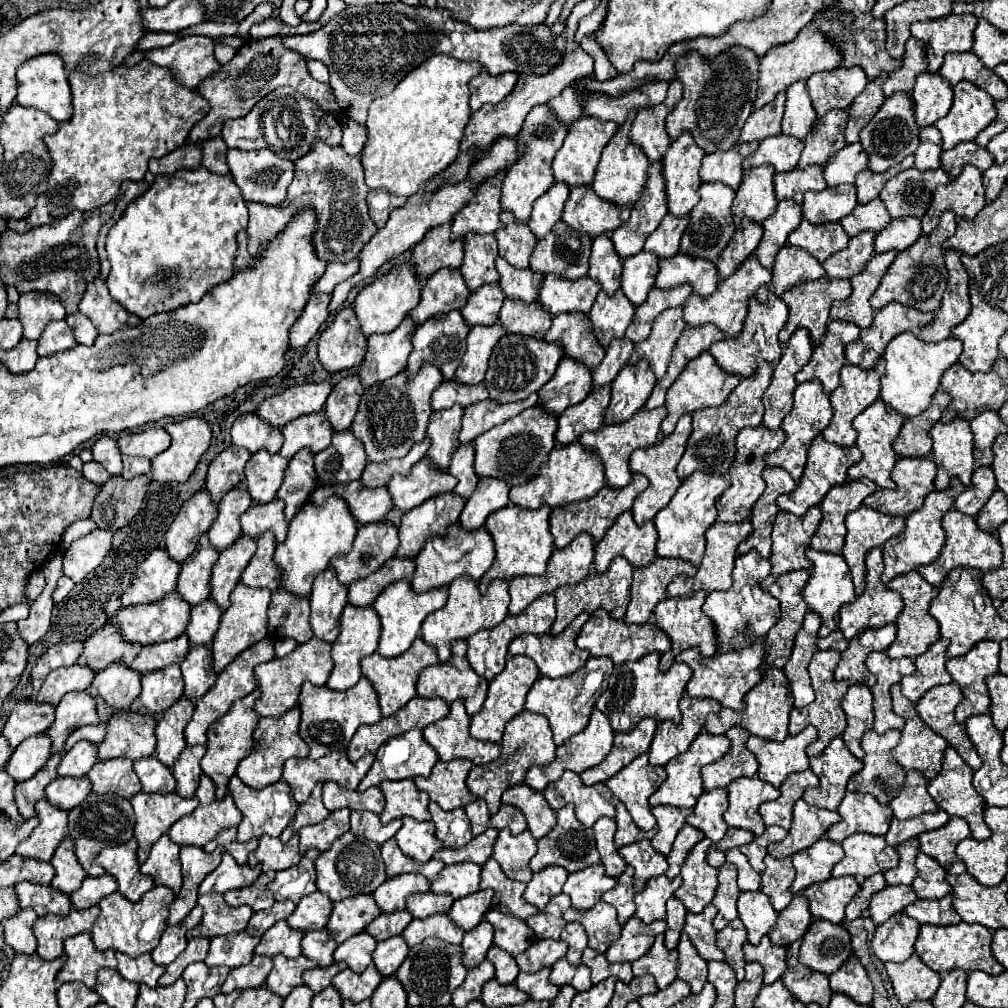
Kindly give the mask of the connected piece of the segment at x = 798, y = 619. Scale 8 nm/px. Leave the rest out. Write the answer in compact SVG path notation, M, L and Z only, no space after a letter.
M794 570L794 572L786 572L786 574L782 574L782 576L778 576L778 580L770 586L770 594L780 602L780 608L782 608L782 614L780 614L780 620L778 620L778 624L774 626L774 630L770 630L768 632L768 636L766 636L766 640L764 640L764 652L766 652L766 656L764 656L764 662L762 662L762 666L764 668L782 668L786 662L788 662L788 658L790 658L790 654L792 654L792 646L794 646L794 638L796 638L796 632L800 630L800 626L802 626L802 622L804 622L804 616L806 616L806 604L802 604L802 596L800 596L800 592L802 592L802 588L806 586L806 582L808 582L808 578L810 578L810 572L808 570Z

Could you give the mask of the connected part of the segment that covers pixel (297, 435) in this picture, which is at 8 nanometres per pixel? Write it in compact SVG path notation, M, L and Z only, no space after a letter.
M324 412L296 418L282 428L284 446L280 454L284 458L292 458L300 448L308 448L312 454L318 454L330 444L332 432L334 430L330 428L330 422L326 420Z

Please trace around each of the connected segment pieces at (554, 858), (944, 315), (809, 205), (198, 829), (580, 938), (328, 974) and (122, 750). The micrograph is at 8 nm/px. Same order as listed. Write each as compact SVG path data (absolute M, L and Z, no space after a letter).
M566 804L564 808L556 810L556 818L558 818L556 826L544 838L538 840L538 852L530 860L530 870L538 872L546 866L562 866L566 872L578 872L578 870L598 864L600 856L598 856L598 850L594 844L594 832L592 832L592 828L588 828L580 820L576 820L574 806Z
M946 252L944 254L946 268L948 268L948 288L946 296L942 298L940 310L932 324L922 328L918 332L918 338L922 342L940 342L950 336L950 330L964 322L964 318L970 312L970 296L968 296L968 272L960 262L958 252Z
M840 184L838 188L826 188L822 192L806 192L802 218L810 224L840 222L856 204L856 188L852 184Z
M206 774L200 776L196 796L200 800L198 808L186 818L180 818L168 830L168 838L174 844L202 848L206 842L214 840L218 832L234 828L242 820L242 814L238 812L230 794L226 794L222 800L214 798L214 782Z
M572 922L564 928L562 932L562 940L568 944L568 962L574 964L574 966L580 966L582 964L582 952L588 948L588 936L582 928L582 924L578 922Z
M334 962L330 968L312 968L310 972L304 972L304 984L306 984L314 994L318 994L318 992L322 992L324 988L330 986L332 978L334 978L338 972L342 972L342 970L346 970L346 968L348 968L346 964L338 964L338 962Z
M130 710L118 712L106 726L106 740L98 744L98 760L152 756L156 748L154 726L152 716L140 716Z

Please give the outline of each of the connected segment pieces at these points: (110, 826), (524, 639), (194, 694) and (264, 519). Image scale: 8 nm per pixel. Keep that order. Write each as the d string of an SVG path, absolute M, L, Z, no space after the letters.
M94 792L88 798L68 812L68 838L74 842L74 854L88 876L102 876L104 870L94 864L94 858L100 850L108 846L118 846L128 842L134 836L134 812L130 800L122 800L120 796L98 796Z
M582 612L570 626L564 628L564 632L560 632L558 636L550 636L550 634L522 634L518 636L508 652L512 656L528 656L532 658L536 664L538 664L538 670L542 676L548 676L548 678L562 678L562 676L568 676L572 672L576 672L578 668L582 668L586 664L586 660L590 658L590 654L586 650L580 650L576 646L576 636L580 632L580 628L584 626L584 622L588 620L588 612Z
M206 646L190 648L180 668L184 678L184 698L190 702L198 702L216 682L216 674L210 672L210 650Z
M272 500L268 504L252 504L246 514L240 516L242 534L260 538L264 532L272 532L276 538L276 544L282 544L286 538L288 524L282 516L282 502Z

